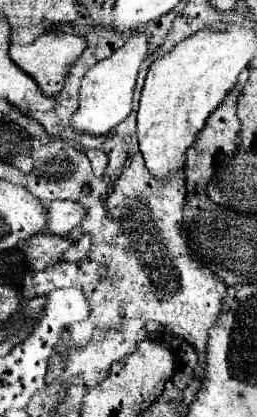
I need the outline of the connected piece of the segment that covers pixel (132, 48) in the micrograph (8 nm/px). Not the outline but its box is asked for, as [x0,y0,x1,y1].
[72,34,146,136]

